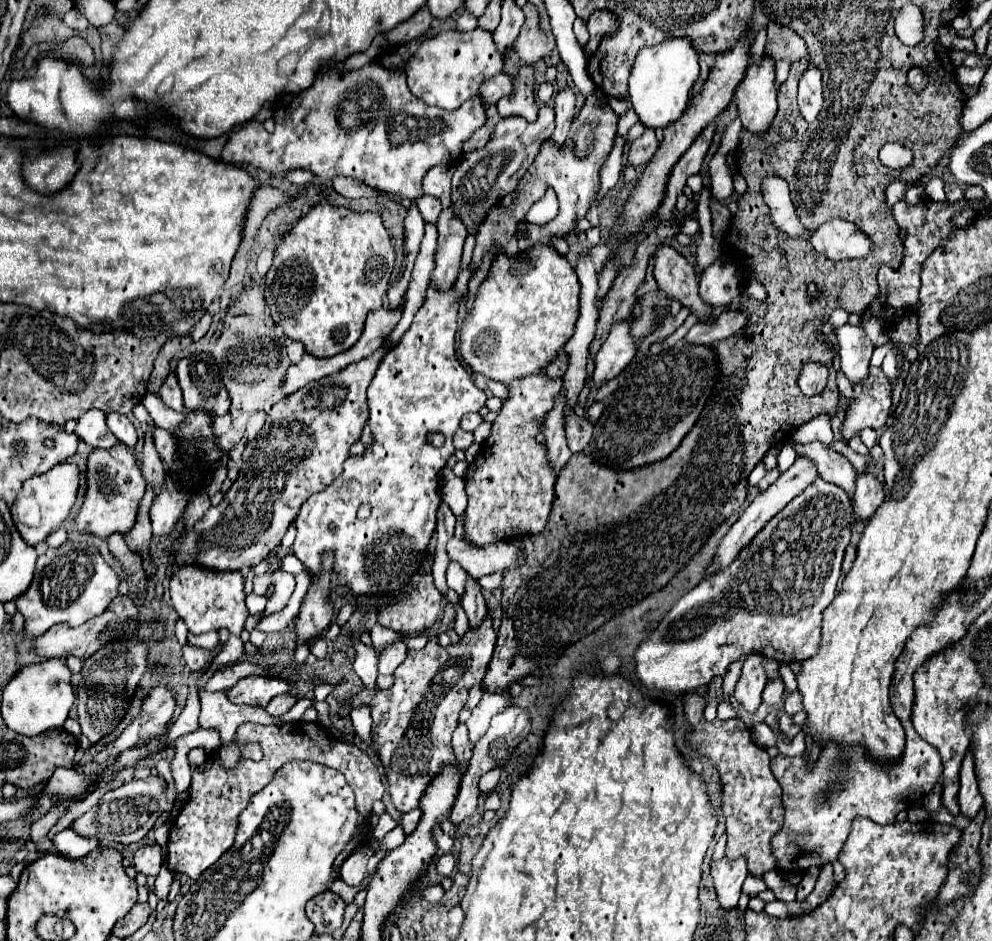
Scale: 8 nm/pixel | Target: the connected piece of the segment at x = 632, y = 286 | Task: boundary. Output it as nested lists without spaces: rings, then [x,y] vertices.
[[[659,225],[659,227],[655,229],[655,233],[651,233],[651,235],[647,237],[647,241],[643,241],[643,243],[637,247],[637,251],[635,251],[635,261],[633,261],[629,267],[625,267],[623,271],[619,271],[621,275],[615,279],[615,283],[613,283],[611,291],[607,293],[607,299],[603,301],[603,307],[601,307],[601,311],[599,311],[599,321],[597,321],[597,335],[595,335],[595,339],[593,339],[591,347],[589,347],[589,351],[591,351],[591,357],[595,357],[595,353],[599,351],[599,347],[603,345],[603,341],[607,339],[607,335],[609,335],[609,331],[611,331],[611,325],[615,325],[619,319],[623,321],[623,319],[627,319],[627,317],[631,315],[631,309],[633,309],[633,305],[635,305],[635,299],[637,299],[637,287],[639,287],[639,285],[643,283],[643,279],[645,279],[647,259],[651,259],[653,251],[655,251],[655,247],[657,247],[659,243],[667,241],[667,239],[669,239],[669,237],[673,237],[675,233],[677,233],[677,225],[675,225],[675,227],[673,227],[673,225]]]

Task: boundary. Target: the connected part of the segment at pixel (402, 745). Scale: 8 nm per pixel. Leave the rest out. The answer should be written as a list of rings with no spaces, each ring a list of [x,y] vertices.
[[[487,613],[479,627],[469,629],[449,647],[427,645],[421,651],[409,649],[405,661],[395,669],[395,681],[389,689],[363,687],[351,699],[351,709],[363,705],[371,709],[373,741],[385,767],[391,801],[399,813],[417,807],[439,767],[455,761],[451,735],[459,725],[459,711],[469,697],[469,689],[483,679],[483,671],[495,649],[495,639],[493,615]]]

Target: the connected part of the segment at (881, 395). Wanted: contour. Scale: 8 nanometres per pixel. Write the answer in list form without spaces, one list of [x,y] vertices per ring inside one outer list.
[[[870,366],[865,383],[853,387],[853,399],[847,407],[845,421],[841,425],[841,437],[847,445],[849,439],[861,433],[865,427],[881,429],[891,409],[889,380],[881,368]]]

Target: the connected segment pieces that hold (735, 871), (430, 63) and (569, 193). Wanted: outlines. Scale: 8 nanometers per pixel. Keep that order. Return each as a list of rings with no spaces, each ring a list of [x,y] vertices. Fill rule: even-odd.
[[[723,857],[721,861],[713,861],[711,877],[721,909],[735,909],[739,903],[741,885],[747,877],[747,863],[743,863],[743,859],[727,861],[727,857]]]
[[[481,27],[467,33],[443,31],[421,43],[421,47],[409,59],[405,73],[411,93],[423,99],[423,103],[437,105],[441,109],[457,109],[463,101],[475,97],[487,79],[503,73],[503,57],[491,31]]]
[[[595,89],[593,95],[587,97],[583,109],[579,111],[579,115],[573,119],[573,133],[567,137],[565,145],[557,145],[551,139],[545,139],[539,155],[535,157],[535,161],[531,163],[531,167],[527,169],[527,173],[523,175],[523,179],[519,181],[519,187],[503,197],[487,215],[487,219],[479,225],[479,233],[477,233],[477,243],[475,243],[475,251],[473,251],[473,261],[471,261],[471,273],[475,275],[483,263],[483,257],[489,253],[491,247],[497,247],[495,257],[499,255],[519,255],[525,247],[533,247],[533,245],[551,245],[551,241],[555,237],[569,237],[575,233],[575,225],[577,219],[585,217],[589,207],[597,201],[597,193],[599,193],[599,169],[605,163],[609,151],[611,151],[611,143],[615,141],[615,133],[617,133],[617,121],[619,117],[615,115],[615,111],[611,107],[599,107],[595,103],[595,97],[599,97],[603,93],[599,93]],[[553,187],[557,199],[559,199],[559,213],[553,221],[545,223],[545,225],[533,225],[527,223],[525,215],[531,209],[533,203],[537,203],[543,195],[545,189]],[[519,223],[527,223],[529,229],[529,239],[523,243],[515,237],[517,225]]]

